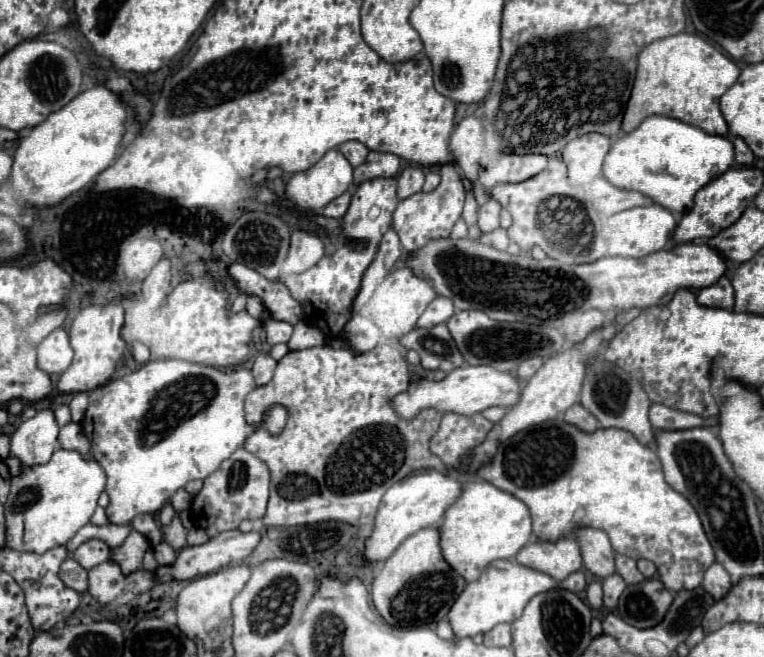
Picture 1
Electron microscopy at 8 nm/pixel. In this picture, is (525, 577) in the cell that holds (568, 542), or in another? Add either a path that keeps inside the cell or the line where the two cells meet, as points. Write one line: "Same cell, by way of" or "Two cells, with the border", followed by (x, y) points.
Two cells, with the border (517, 562), (533, 570), (548, 574), (551, 578), (556, 579), (558, 583), (566, 580), (567, 576), (570, 576), (573, 572), (583, 571)

